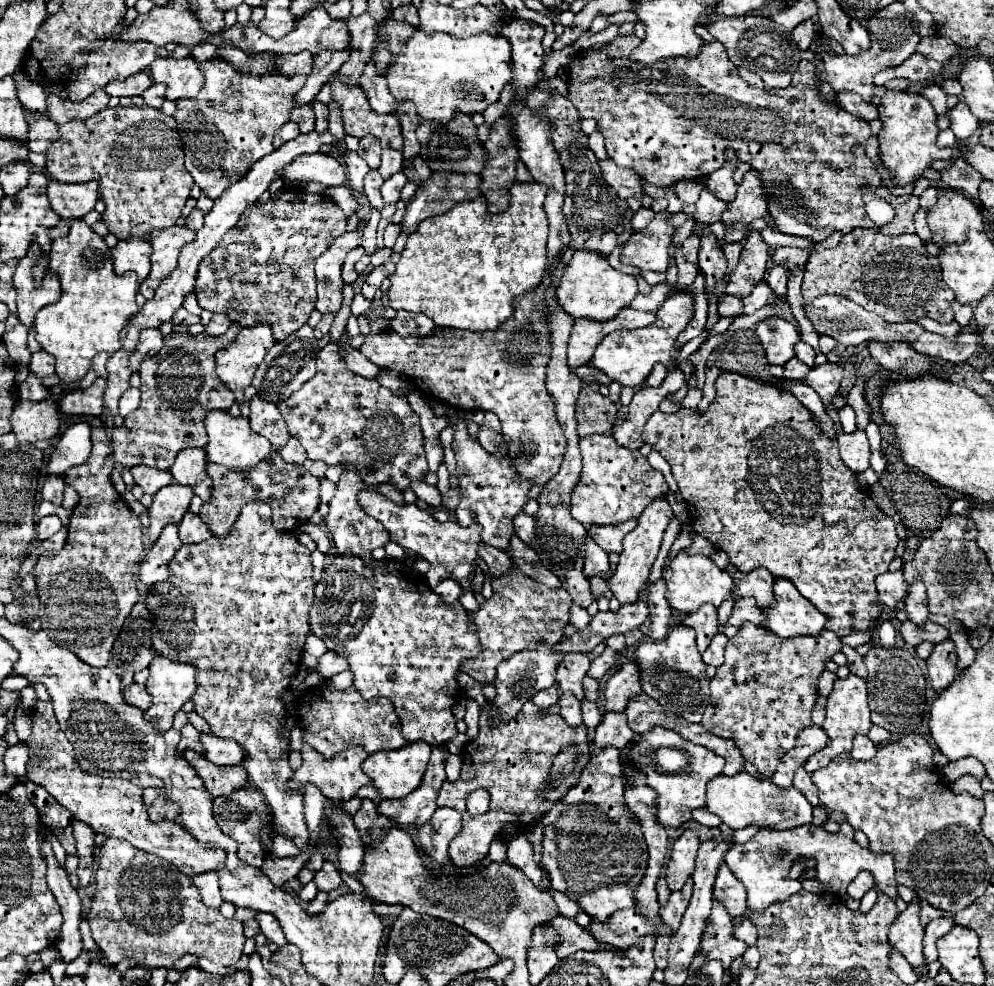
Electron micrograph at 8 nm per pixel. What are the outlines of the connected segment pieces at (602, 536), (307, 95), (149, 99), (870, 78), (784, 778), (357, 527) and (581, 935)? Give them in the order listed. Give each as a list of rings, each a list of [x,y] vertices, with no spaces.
[[[630,518],[622,524],[608,524],[608,526],[590,526],[592,540],[606,552],[622,552],[622,540],[624,536],[634,530],[636,520]]]
[[[350,48],[344,50],[324,50],[314,58],[312,72],[304,84],[304,88],[298,92],[298,98],[294,100],[296,104],[308,104],[314,100],[318,90],[322,88],[324,82],[328,82],[328,76],[336,74],[340,66],[350,58]]]
[[[152,84],[148,90],[142,92],[144,104],[146,104],[146,106],[152,106],[152,108],[160,108],[160,106],[164,104],[164,100],[166,100],[164,90],[166,90],[166,86],[162,86],[162,84]]]
[[[894,2],[888,8],[878,10],[866,24],[868,24],[868,30],[870,30],[870,36],[872,36],[872,48],[868,52],[862,52],[862,54],[856,54],[856,56],[818,53],[820,62],[818,62],[816,72],[820,74],[822,80],[830,82],[830,86],[836,92],[850,90],[850,92],[860,94],[866,102],[870,102],[872,96],[874,96],[874,76],[880,70],[902,64],[916,50],[916,44],[920,42],[920,36],[916,32],[916,20],[914,20],[912,12],[908,12],[902,2]]]
[[[808,726],[806,730],[802,730],[802,734],[798,734],[798,742],[796,746],[782,756],[776,774],[772,776],[772,780],[776,782],[776,786],[780,788],[792,788],[792,778],[794,772],[806,764],[806,760],[822,750],[828,744],[828,734],[820,728],[820,726]]]
[[[344,470],[342,476],[340,476],[340,480],[338,480],[338,484],[336,484],[336,494],[334,494],[334,498],[332,498],[330,504],[328,504],[330,512],[324,516],[324,524],[326,524],[328,532],[332,534],[334,544],[336,544],[336,548],[338,548],[340,554],[344,554],[346,550],[350,550],[354,556],[360,556],[362,552],[374,552],[376,548],[386,546],[386,544],[390,542],[390,536],[386,534],[384,526],[382,526],[376,518],[368,516],[368,514],[364,512],[364,508],[360,506],[360,502],[358,502],[358,494],[360,494],[362,490],[368,490],[368,488],[374,488],[380,496],[384,496],[384,498],[388,498],[388,500],[392,500],[392,502],[404,504],[402,490],[398,490],[394,484],[376,484],[376,486],[370,486],[370,484],[366,484],[366,482],[362,480],[362,476],[360,476],[358,472],[354,472],[354,470]]]
[[[558,916],[558,918],[554,918],[554,924],[558,926],[558,932],[562,934],[560,946],[558,946],[558,956],[560,958],[566,958],[566,956],[570,956],[570,954],[574,954],[578,950],[586,950],[586,952],[598,952],[598,950],[620,952],[620,948],[616,948],[616,946],[596,942],[596,938],[592,934],[588,934],[584,926],[578,926],[572,920],[566,920],[566,918]]]

